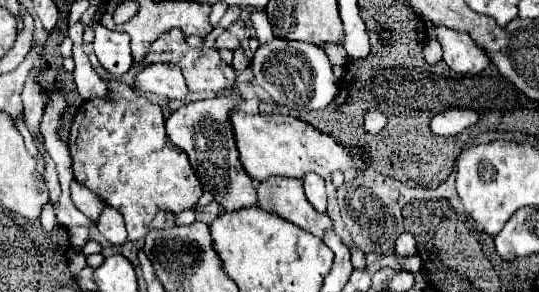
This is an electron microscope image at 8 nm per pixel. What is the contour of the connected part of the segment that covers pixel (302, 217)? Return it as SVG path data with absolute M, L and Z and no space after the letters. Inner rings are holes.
M271 177L269 181L261 181L257 187L257 199L261 209L275 211L279 217L317 237L323 237L333 229L333 219L327 213L313 209L313 205L307 201L301 179Z

